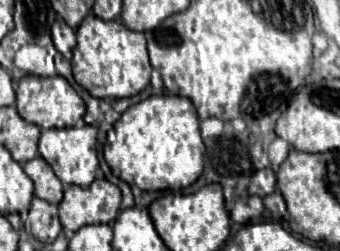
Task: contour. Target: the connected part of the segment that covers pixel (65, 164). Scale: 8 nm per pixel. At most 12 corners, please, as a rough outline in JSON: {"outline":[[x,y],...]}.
{"outline":[[96,126],[42,130],[40,156],[62,184],[90,186]]}

